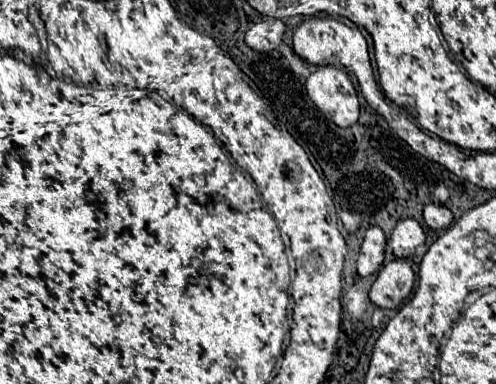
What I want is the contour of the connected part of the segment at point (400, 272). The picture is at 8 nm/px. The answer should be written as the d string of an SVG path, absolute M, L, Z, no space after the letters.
M394 259L386 263L372 289L370 289L370 301L384 309L396 309L412 291L414 287L414 271L404 259Z

